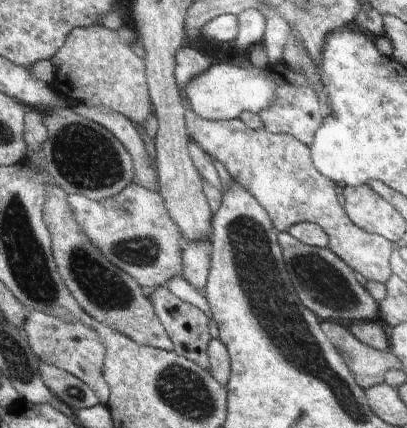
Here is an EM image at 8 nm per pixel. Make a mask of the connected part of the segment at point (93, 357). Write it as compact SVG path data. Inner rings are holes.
M37 311L28 313L21 330L40 361L48 362L80 378L96 394L100 404L107 406L110 390L102 373L106 350L95 330L79 321L66 323Z

